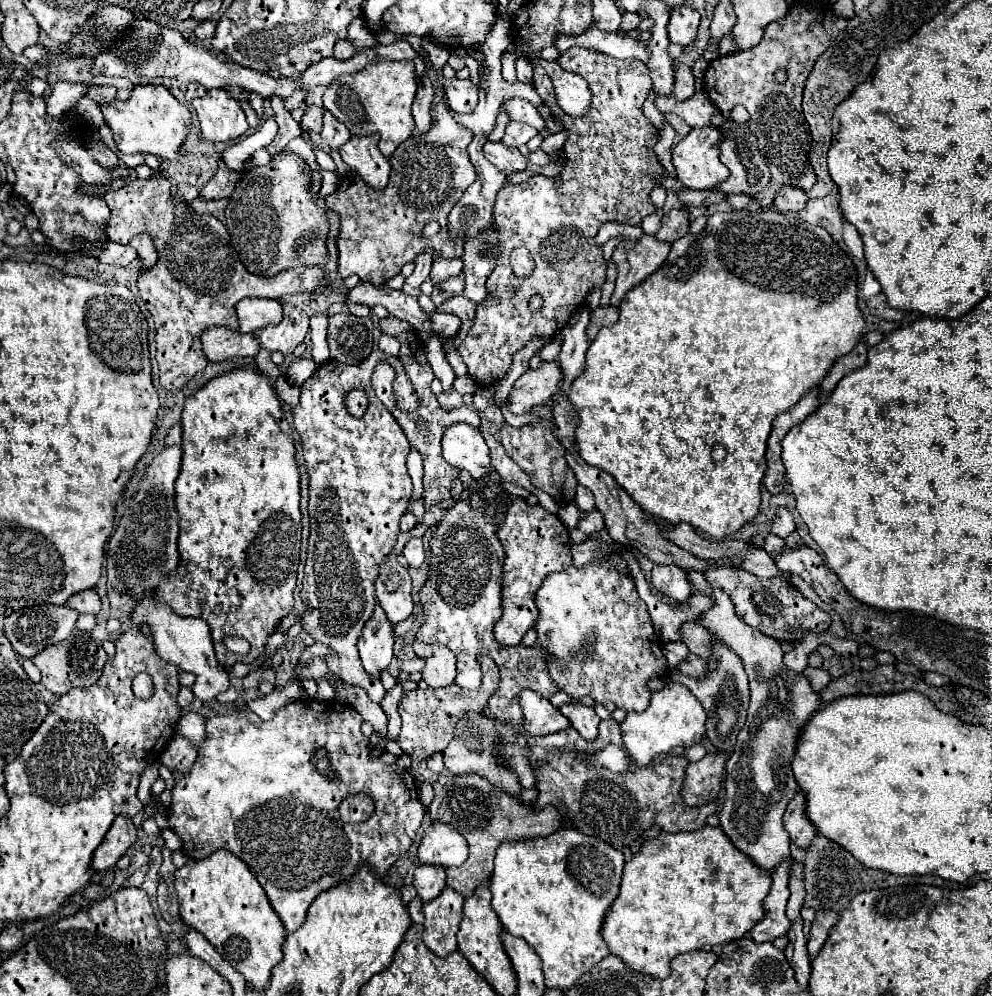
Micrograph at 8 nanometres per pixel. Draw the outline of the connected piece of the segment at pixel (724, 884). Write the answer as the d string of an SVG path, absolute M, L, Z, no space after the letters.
M705 825L699 831L693 833L660 833L657 837L645 839L641 845L641 851L633 855L633 859L625 865L623 869L623 881L621 881L621 891L619 897L615 899L615 905L611 905L609 913L607 913L607 921L603 925L603 939L607 941L609 949L613 955L619 955L623 961L627 961L635 971L639 973L647 973L655 979L665 979L671 973L671 961L687 951L695 951L701 949L703 945L719 945L719 943L727 943L727 941L735 941L739 937L743 937L749 929L753 929L755 923L759 923L765 917L765 909L763 909L763 899L767 897L769 889L771 889L771 873L767 869L761 869L759 865L755 865L755 861L751 861L751 857L747 857L745 853L741 853L731 839L723 833L721 827L709 827Z

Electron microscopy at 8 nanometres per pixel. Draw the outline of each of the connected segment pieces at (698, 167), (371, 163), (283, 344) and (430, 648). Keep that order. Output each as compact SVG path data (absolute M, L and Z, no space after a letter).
M707 125L707 127L693 127L689 131L689 135L685 135L673 147L673 165L677 171L677 179L685 187L689 187L689 189L711 189L729 177L729 169L719 159L721 141L723 141L721 133L715 127Z
M351 137L349 145L339 149L343 161L349 165L351 171L359 173L363 181L375 189L383 189L389 181L391 165L389 159L377 147L379 137Z
M283 303L283 321L277 325L267 325L261 331L261 345L269 351L281 351L291 355L293 349L305 339L309 331L309 315L289 303Z
M419 641L413 643L413 649L417 655L425 657L423 667L423 679L429 687L449 687L455 681L457 669L455 669L455 655L441 645L423 645Z

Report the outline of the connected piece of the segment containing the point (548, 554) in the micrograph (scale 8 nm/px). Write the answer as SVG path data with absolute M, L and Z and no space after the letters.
M509 495L511 501L507 503L507 511L503 517L503 523L497 527L497 537L501 539L501 545L505 549L505 565L503 565L503 617L495 625L495 639L501 645L519 645L523 635L535 625L539 617L539 609L535 607L535 595L545 581L545 577L553 571L565 571L571 565L571 537L567 527L559 521L557 515L547 513L541 505L529 505L525 499Z

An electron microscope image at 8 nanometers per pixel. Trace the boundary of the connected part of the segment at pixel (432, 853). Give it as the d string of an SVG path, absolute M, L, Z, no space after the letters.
M433 823L417 849L421 865L441 865L453 867L463 865L467 859L467 843L457 829L445 823Z

